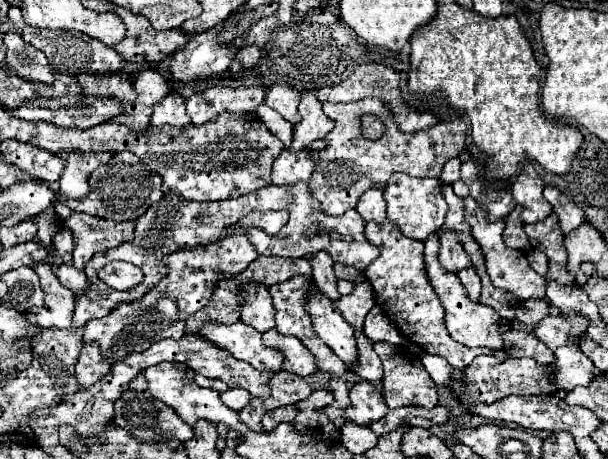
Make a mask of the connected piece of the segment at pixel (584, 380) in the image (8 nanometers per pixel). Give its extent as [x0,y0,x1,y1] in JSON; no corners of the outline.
[536,313,592,391]

